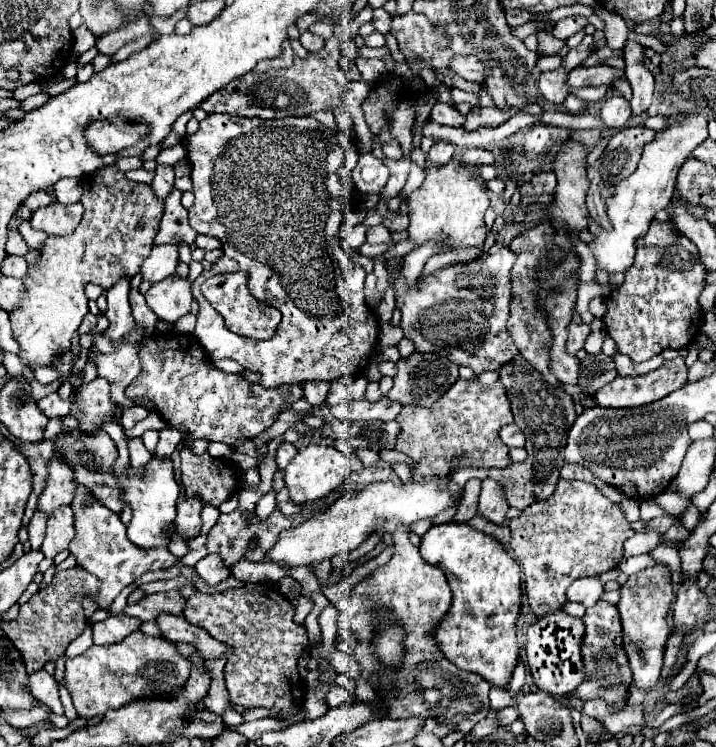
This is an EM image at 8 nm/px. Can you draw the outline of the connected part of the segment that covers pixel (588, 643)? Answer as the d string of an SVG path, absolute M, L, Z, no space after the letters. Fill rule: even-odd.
M599 600L595 606L587 608L587 614L583 618L585 622L585 638L583 638L583 662L585 662L585 682L571 692L571 696L579 696L583 700L593 700L593 698L601 698L607 702L607 706L611 708L621 708L625 704L625 692L631 686L631 668L629 668L629 660L627 654L623 650L623 640L621 640L621 620L619 620L619 612L617 606Z

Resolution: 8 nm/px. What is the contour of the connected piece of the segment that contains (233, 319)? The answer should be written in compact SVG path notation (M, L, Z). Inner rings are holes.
M231 272L231 274L215 274L207 278L201 284L201 294L211 302L211 306L223 316L225 326L233 330L235 334L255 338L255 340L267 340L277 332L277 326L281 322L281 312L257 298L249 292L247 286L247 274L245 272Z

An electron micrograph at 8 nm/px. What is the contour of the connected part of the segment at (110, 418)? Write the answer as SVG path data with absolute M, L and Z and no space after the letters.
M95 378L77 388L69 414L77 420L79 434L95 434L105 422L115 422L117 404L111 400L109 392L105 378Z

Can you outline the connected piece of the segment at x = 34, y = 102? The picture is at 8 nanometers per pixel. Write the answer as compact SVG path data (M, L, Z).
M37 94L37 96L29 96L29 98L25 98L23 102L21 102L21 110L23 112L31 112L31 110L35 110L35 108L39 108L39 106L43 106L45 102L49 100L49 96L47 94Z

